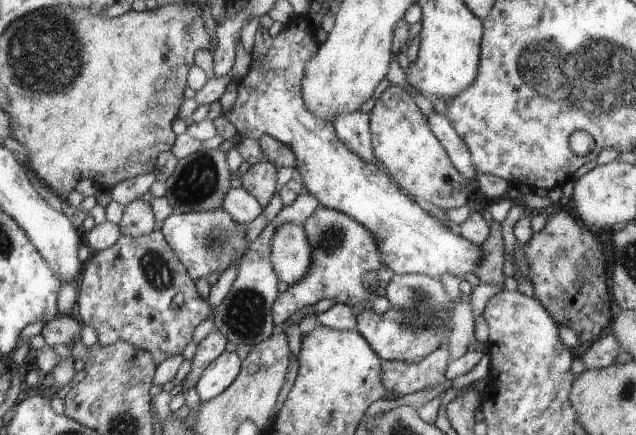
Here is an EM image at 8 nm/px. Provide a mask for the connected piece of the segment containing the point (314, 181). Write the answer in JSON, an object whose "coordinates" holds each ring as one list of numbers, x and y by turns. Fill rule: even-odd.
{"coordinates":[[260,24,255,33,253,49,250,53,252,61,247,74,238,82,234,105,225,110,223,115,234,124,237,134,241,137,258,140,261,135,269,135,288,146,295,155,294,168,299,172,307,192,313,193,324,207,345,213,358,223,364,224,376,238,382,261,395,275,421,273,440,278,443,274,453,274,463,279,467,272,472,272,480,263,481,247,439,223,410,195,406,195,399,186,395,186,387,172,383,173,374,164,363,161,354,152,345,148,336,135,335,124,317,119,304,103,303,80,307,72,307,64,320,47,311,38,313,36,307,32,307,28,288,24,280,33,271,37,268,28]]}

